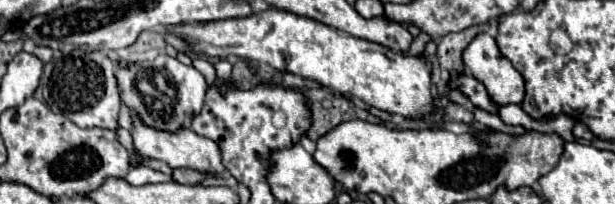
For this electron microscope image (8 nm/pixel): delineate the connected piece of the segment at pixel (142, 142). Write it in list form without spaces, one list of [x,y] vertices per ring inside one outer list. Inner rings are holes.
[[[131,112],[131,122],[133,122],[133,144],[139,154],[143,154],[147,158],[163,160],[171,168],[195,168],[195,170],[207,172],[209,176],[217,176],[223,172],[221,152],[219,152],[217,144],[205,136],[195,134],[191,128],[181,126],[175,132],[153,130],[153,126],[145,126],[145,122],[141,122],[141,118],[137,118],[137,114],[133,114],[133,112]]]

